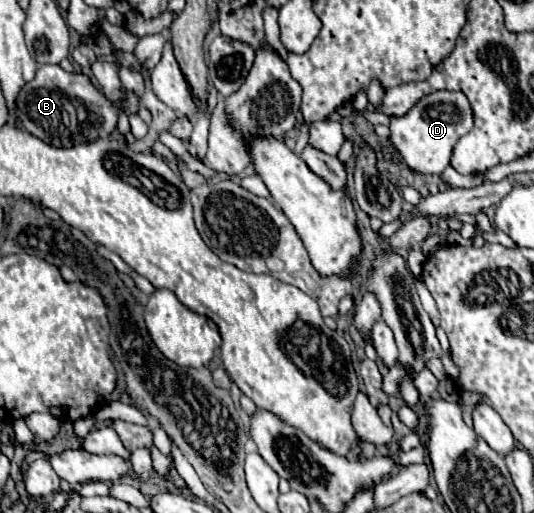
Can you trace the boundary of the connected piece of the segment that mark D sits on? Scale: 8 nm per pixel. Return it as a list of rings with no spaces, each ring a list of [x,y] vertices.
[[[435,91],[423,97],[413,109],[403,117],[391,117],[391,137],[389,141],[401,153],[401,163],[419,175],[439,175],[447,165],[453,145],[461,135],[471,131],[473,113],[467,97],[453,91]]]

